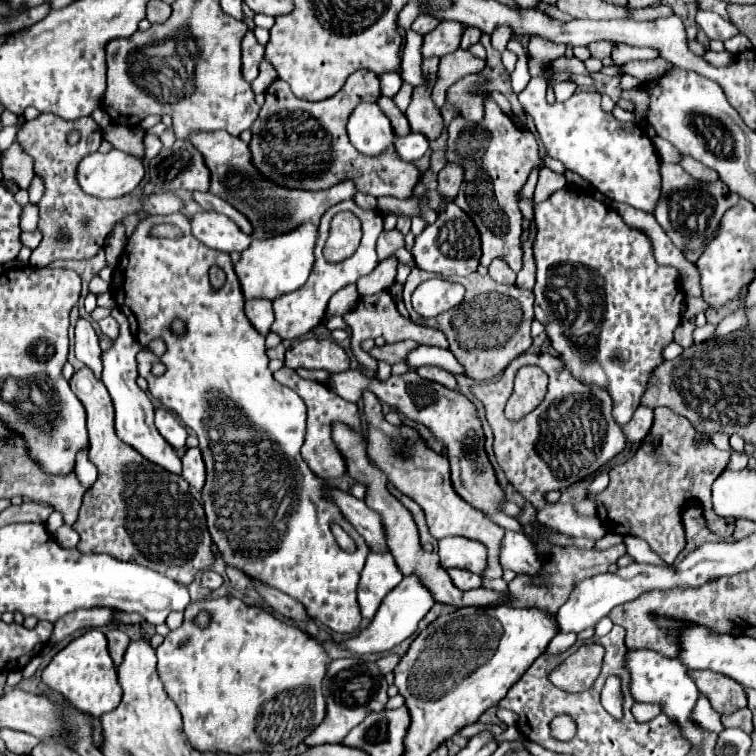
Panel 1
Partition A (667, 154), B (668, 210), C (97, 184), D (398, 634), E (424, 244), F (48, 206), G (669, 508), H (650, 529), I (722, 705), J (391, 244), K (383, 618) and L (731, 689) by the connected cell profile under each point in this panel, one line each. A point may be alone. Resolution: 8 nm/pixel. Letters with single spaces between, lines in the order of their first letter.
A
B
C
D K
E
F
G H
I L
J

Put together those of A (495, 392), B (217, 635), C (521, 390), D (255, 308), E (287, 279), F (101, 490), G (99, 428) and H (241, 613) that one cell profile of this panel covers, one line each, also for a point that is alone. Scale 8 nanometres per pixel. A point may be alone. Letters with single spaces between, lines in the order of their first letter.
A
B H
C
D
E
F G

